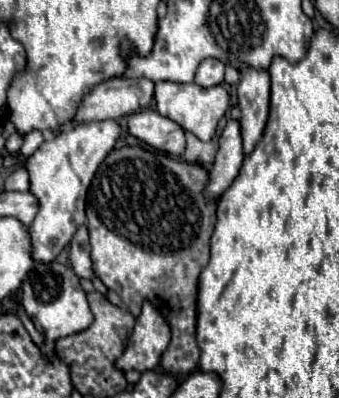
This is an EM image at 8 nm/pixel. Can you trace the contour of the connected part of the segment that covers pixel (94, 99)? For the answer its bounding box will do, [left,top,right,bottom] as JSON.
[71,78,155,126]

